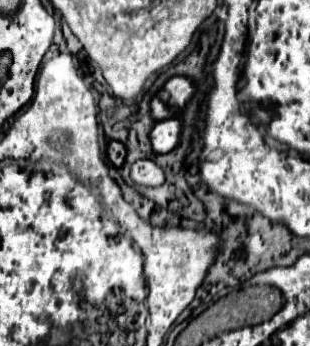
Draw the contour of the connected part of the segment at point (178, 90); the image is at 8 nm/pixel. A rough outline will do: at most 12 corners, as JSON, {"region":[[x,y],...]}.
{"region":[[171,77],[163,85],[171,105],[183,109],[193,91],[187,77]]}

